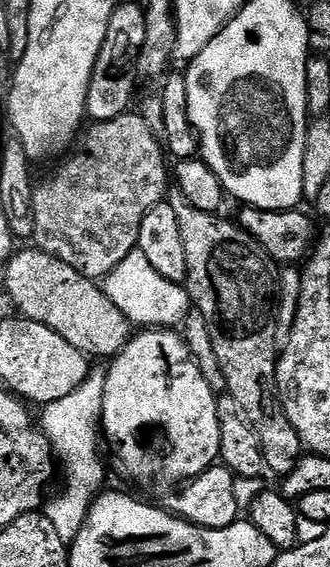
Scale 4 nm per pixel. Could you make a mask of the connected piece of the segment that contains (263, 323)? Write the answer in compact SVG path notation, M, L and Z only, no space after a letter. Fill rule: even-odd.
M177 187L169 190L168 200L176 211L180 235L184 238L184 259L188 259L184 288L190 295L193 308L201 311L208 323L208 335L212 335L212 347L216 350L216 359L220 359L220 371L224 371L226 393L236 399L240 407L244 407L244 415L248 415L252 427L258 432L266 469L277 475L290 473L292 467L296 467L296 463L304 456L304 446L288 415L282 410L282 402L278 400L280 346L276 339L276 327L279 266L271 259L268 250L260 247L260 243L256 243L248 231L238 226L237 220L225 221L225 216L196 211L196 207L184 199Z

